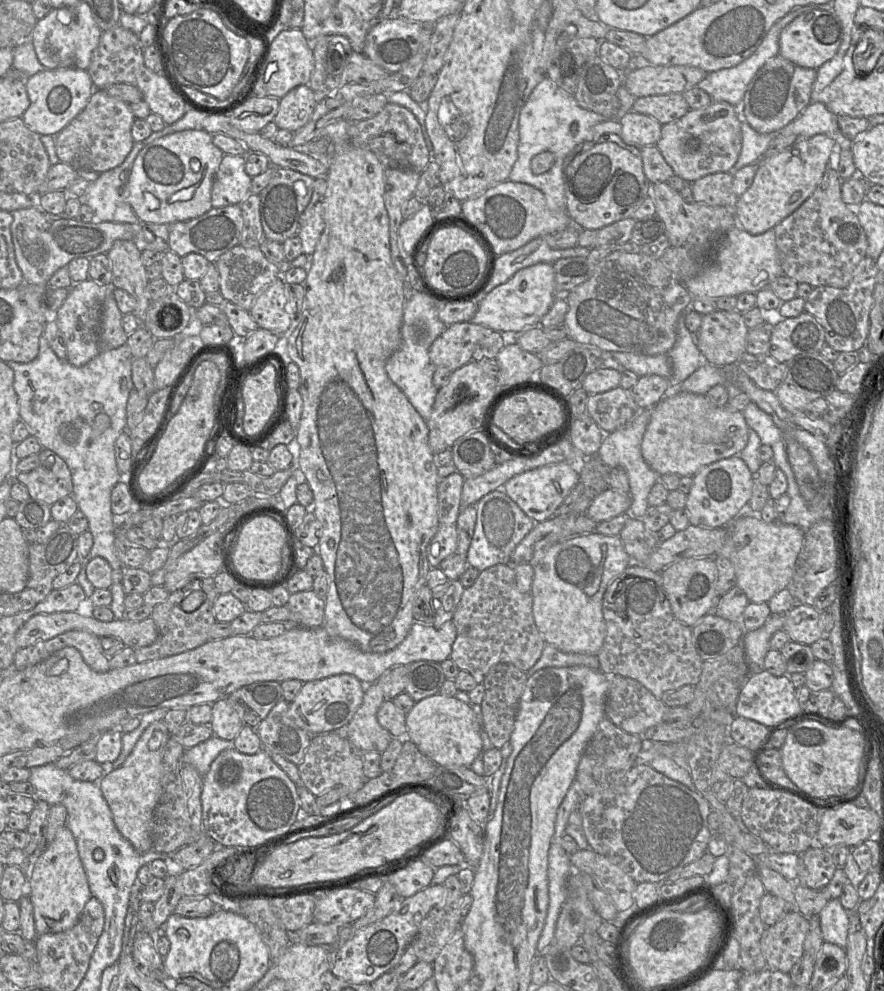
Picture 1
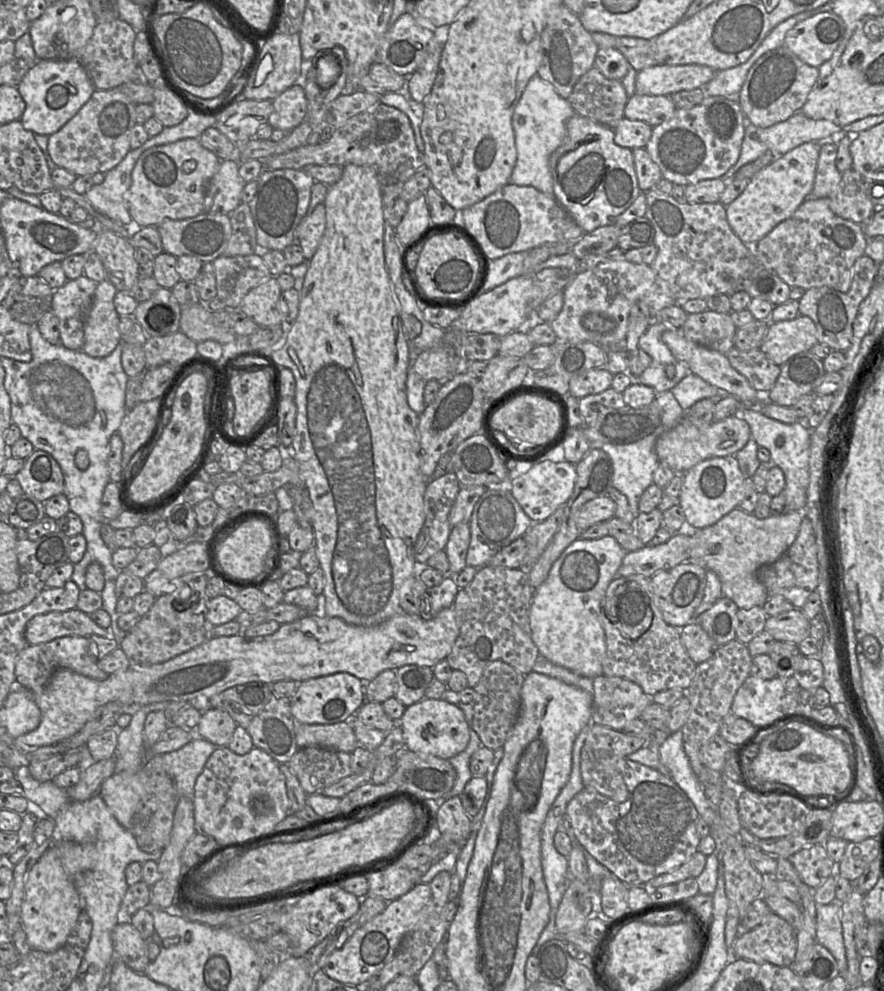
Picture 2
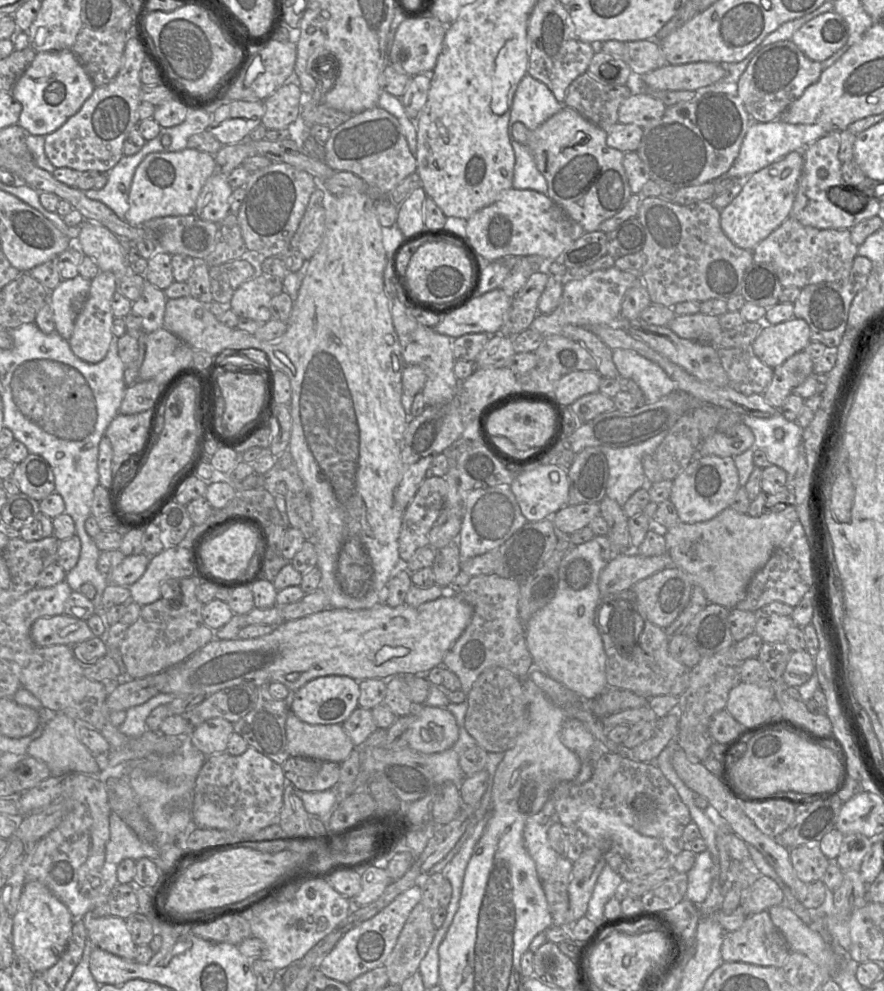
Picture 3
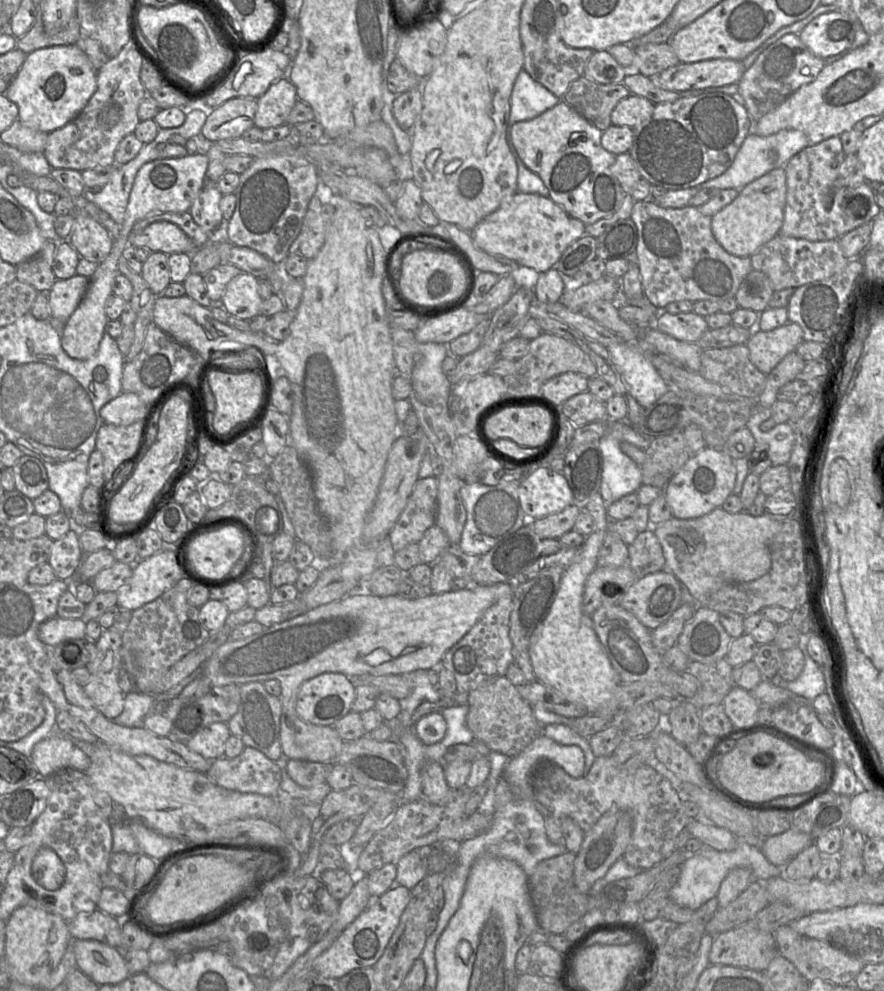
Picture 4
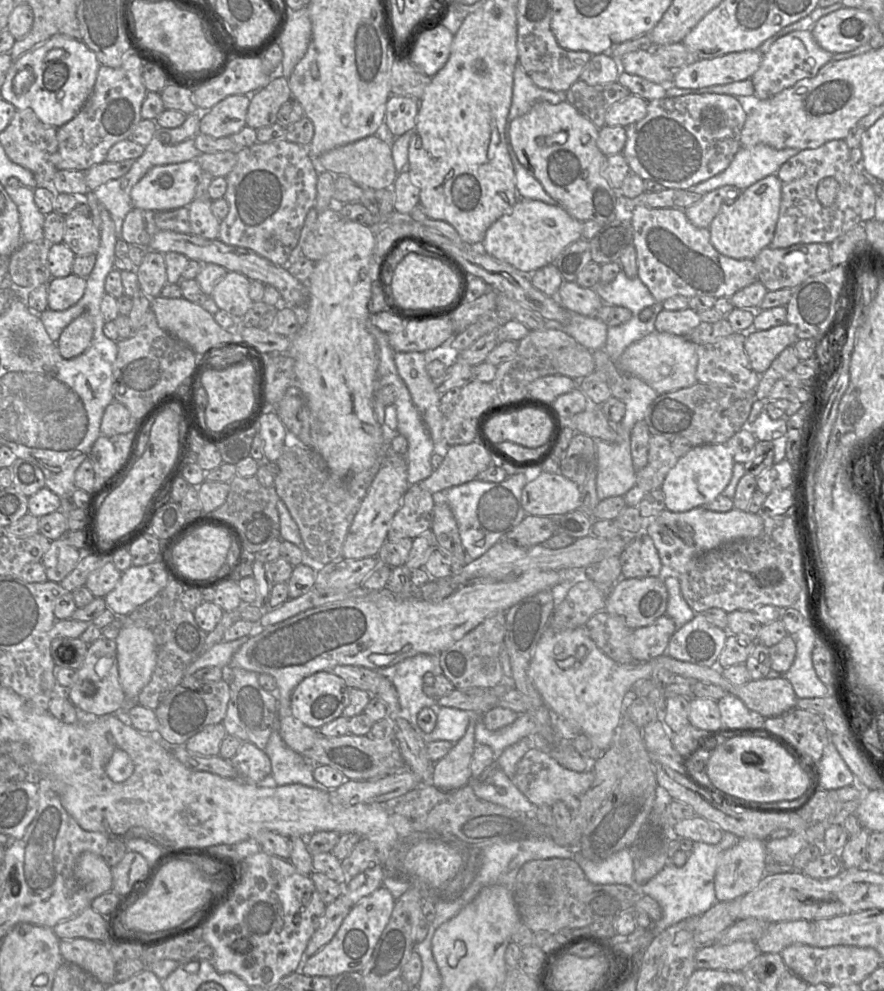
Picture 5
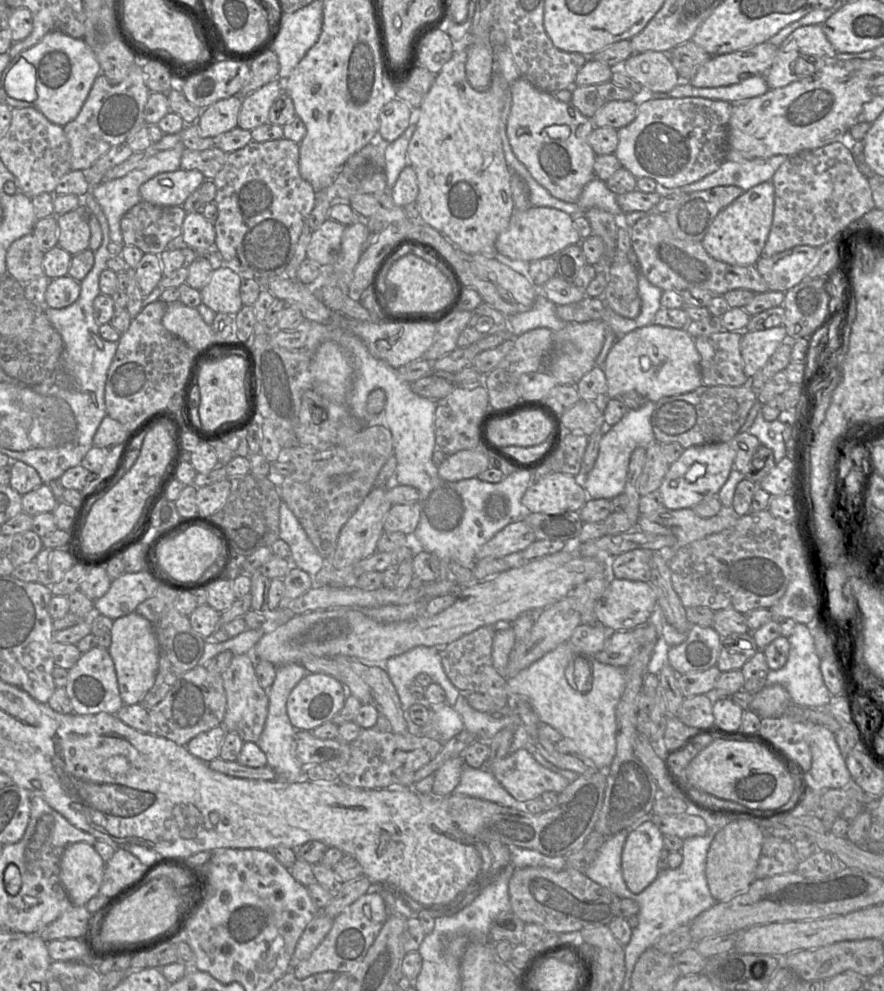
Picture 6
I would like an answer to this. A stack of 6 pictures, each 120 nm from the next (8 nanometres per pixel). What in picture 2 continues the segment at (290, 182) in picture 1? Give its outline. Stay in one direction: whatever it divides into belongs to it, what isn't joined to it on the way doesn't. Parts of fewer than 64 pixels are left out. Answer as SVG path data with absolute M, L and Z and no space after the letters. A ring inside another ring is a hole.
M264 169L257 179L258 188L253 199L247 203L253 217L256 229L256 241L261 250L283 251L287 246L294 243L294 231L306 214L310 199L311 188L315 180L301 169Z

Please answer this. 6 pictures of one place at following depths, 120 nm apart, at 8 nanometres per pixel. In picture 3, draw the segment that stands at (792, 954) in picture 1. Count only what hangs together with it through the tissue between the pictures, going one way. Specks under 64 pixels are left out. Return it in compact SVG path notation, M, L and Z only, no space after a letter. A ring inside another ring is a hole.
M768 911L748 916L738 930L725 934L721 946L724 962L745 962L766 967L783 968L790 954L783 933L775 926Z

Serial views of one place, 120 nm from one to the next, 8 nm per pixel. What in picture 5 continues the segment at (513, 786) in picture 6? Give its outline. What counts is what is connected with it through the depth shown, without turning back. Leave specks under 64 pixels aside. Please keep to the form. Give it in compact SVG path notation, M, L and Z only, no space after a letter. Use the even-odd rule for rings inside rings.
M531 748L517 763L511 781L536 806L551 806L555 802L561 801L572 811L579 807L582 795L592 785L594 773L592 770L581 773L569 770L561 766L547 753L537 748Z

